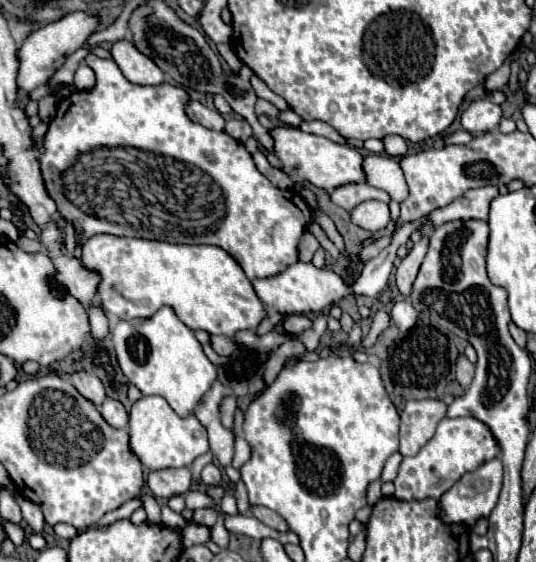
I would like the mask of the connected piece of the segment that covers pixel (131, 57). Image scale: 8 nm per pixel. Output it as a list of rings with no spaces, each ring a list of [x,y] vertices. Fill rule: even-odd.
[[[116,41],[110,49],[112,59],[116,61],[116,65],[120,67],[122,75],[134,83],[134,85],[162,85],[164,73],[160,71],[160,67],[152,61],[146,59],[146,55],[138,55],[138,51],[134,51],[134,47],[130,47],[130,43]]]

